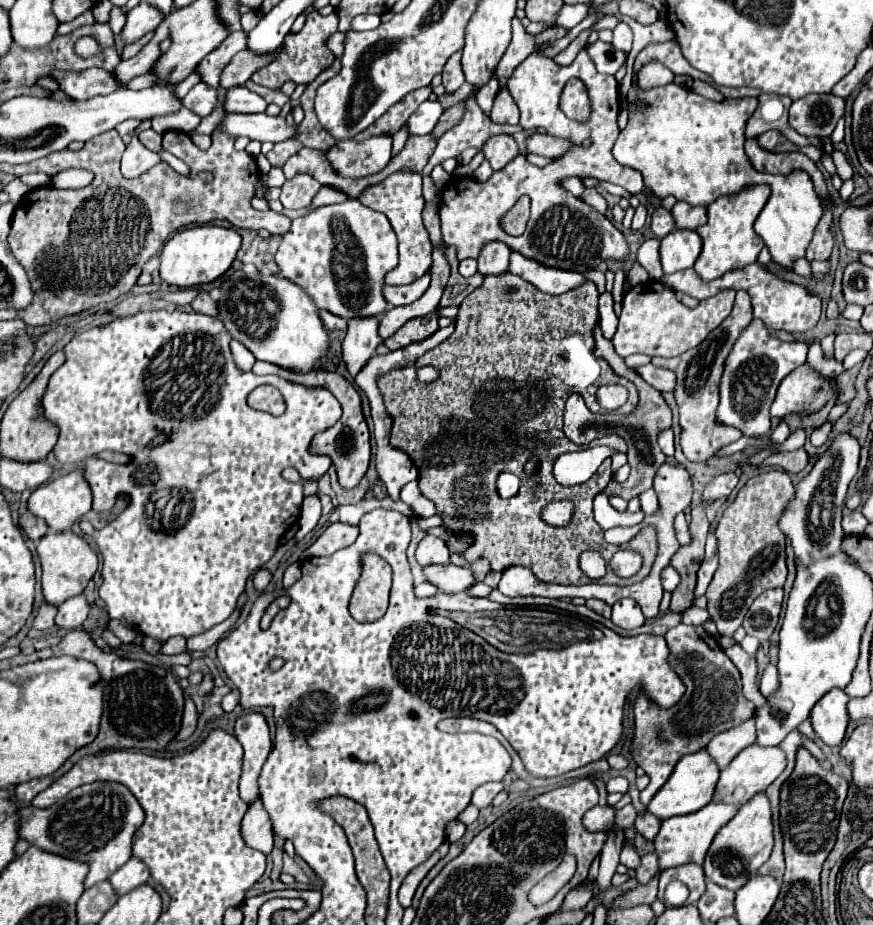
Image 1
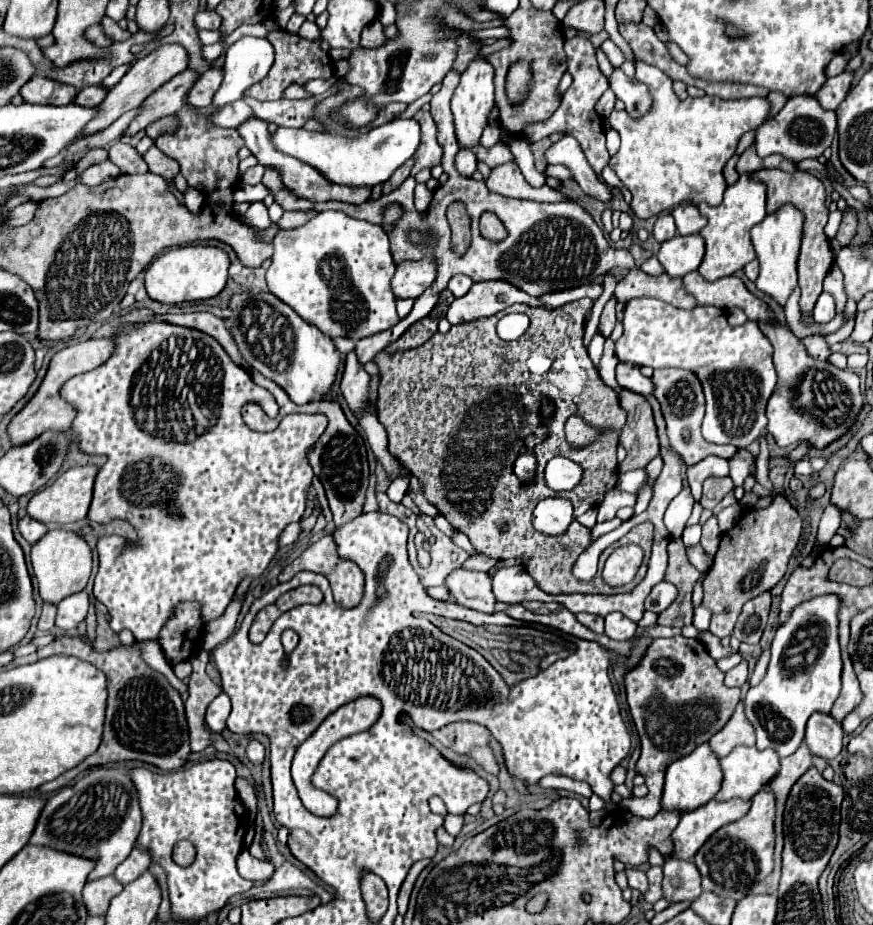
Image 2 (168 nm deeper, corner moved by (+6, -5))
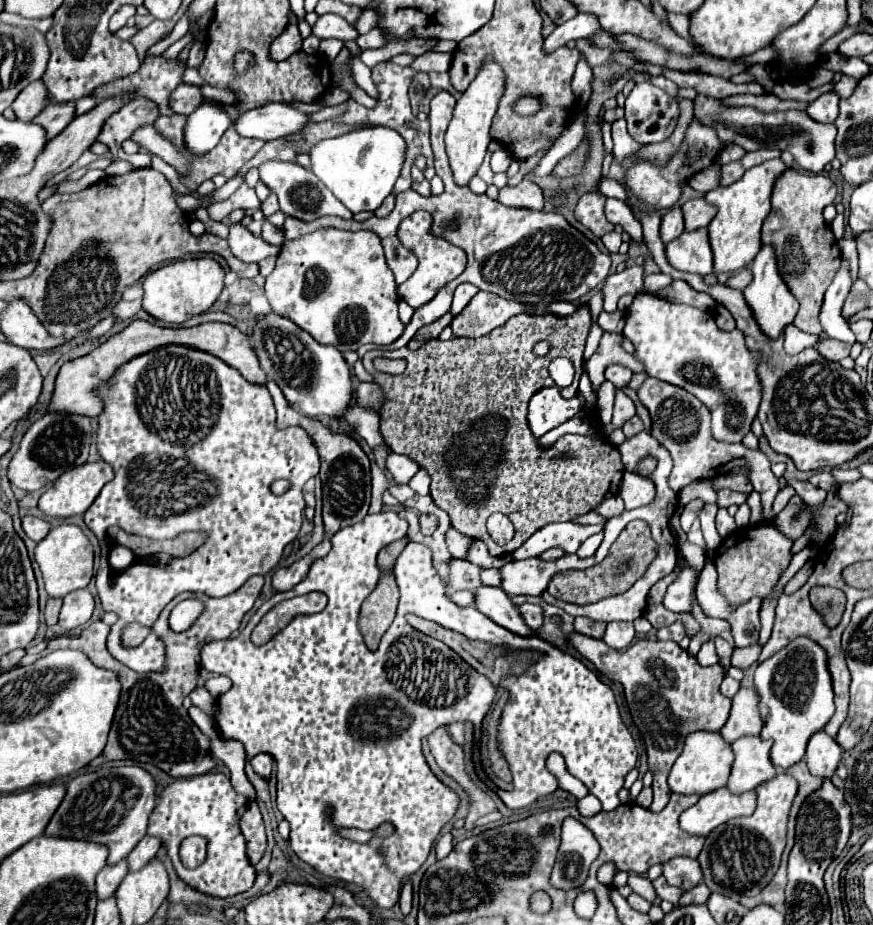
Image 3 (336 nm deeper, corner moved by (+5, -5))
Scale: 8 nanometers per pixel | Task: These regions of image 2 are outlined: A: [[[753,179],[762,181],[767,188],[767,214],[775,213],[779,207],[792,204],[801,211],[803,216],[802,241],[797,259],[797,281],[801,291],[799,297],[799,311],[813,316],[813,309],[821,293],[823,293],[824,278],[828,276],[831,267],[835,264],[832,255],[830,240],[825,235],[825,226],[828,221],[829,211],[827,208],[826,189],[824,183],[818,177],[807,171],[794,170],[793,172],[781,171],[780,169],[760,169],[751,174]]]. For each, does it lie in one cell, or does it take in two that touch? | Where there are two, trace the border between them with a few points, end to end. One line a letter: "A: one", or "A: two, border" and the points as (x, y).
A: one

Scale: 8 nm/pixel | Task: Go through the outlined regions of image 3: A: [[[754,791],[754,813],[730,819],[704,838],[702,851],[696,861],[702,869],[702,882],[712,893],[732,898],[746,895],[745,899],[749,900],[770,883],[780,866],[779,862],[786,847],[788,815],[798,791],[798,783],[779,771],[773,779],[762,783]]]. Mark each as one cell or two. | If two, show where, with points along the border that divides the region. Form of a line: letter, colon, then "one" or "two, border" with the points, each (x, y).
A: one

